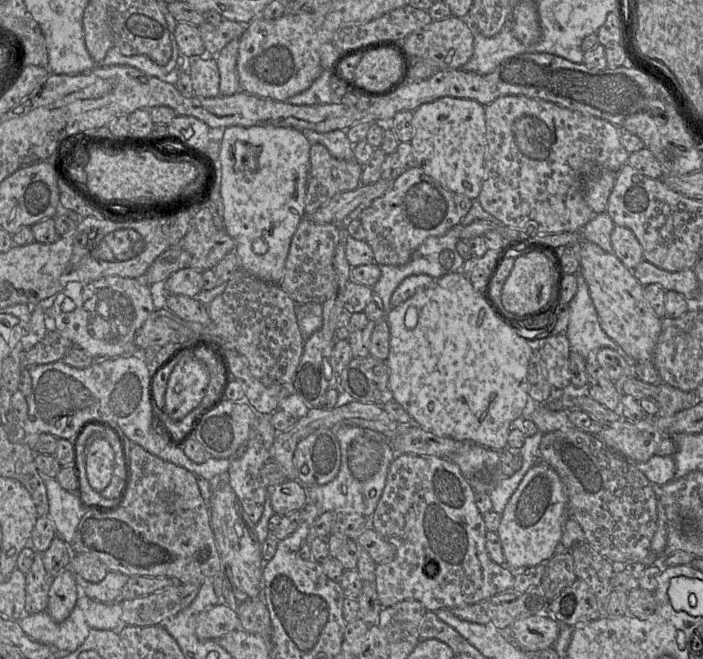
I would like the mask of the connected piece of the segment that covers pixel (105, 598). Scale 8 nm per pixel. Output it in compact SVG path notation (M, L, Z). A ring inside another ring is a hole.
M108 571L105 578L98 583L86 581L79 574L74 573L74 578L85 592L85 595L102 603L113 603L120 599L121 590L129 577L117 571Z

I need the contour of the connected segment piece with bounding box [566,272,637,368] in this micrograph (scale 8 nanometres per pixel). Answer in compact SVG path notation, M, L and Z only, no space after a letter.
M580 272L575 275L578 288L574 298L569 303L569 324L566 331L570 351L573 350L587 359L598 349L608 347L615 350L631 367L635 368L637 361L627 355L602 329L583 275Z

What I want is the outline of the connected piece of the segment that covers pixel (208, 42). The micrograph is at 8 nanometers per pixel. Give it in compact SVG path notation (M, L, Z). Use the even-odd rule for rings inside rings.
M223 19L218 26L204 22L198 27L208 56L216 56L231 40L240 38L247 25Z

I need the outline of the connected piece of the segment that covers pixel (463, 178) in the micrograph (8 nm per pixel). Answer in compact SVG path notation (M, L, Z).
M441 97L413 111L413 127L410 143L418 167L448 190L478 199L487 150L485 107L472 99Z

